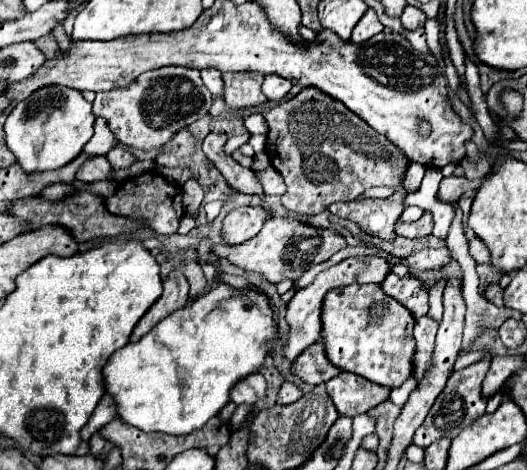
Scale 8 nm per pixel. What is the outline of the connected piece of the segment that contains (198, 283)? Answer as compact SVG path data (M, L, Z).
M188 248L184 251L186 260L184 261L184 275L190 285L189 298L194 301L205 292L207 280L201 267L196 262L196 253L193 248Z

